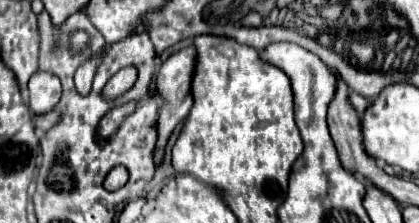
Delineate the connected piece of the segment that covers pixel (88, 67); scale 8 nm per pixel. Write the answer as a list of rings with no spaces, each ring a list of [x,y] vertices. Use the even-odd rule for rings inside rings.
[[[96,56],[96,58],[84,62],[84,64],[76,70],[74,80],[76,80],[76,90],[78,90],[80,96],[88,96],[88,94],[90,94],[90,90],[92,90],[92,78],[94,78],[94,72],[96,72],[96,64],[98,64],[98,60],[100,60],[100,58]]]

